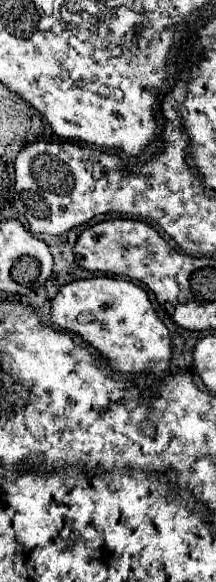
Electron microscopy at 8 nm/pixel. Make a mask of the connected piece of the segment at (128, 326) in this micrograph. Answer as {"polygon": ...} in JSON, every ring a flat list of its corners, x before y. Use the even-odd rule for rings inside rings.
{"polygon":[[97,276,87,280,75,280,65,284,55,300,51,302,51,320,55,326,65,330,75,330,83,340,87,340,93,348,97,348,109,362,111,368,121,372,153,372,163,376,169,358,171,358,171,338,167,326,157,318,153,304,147,298,147,292,133,282,113,280,109,276]]}

